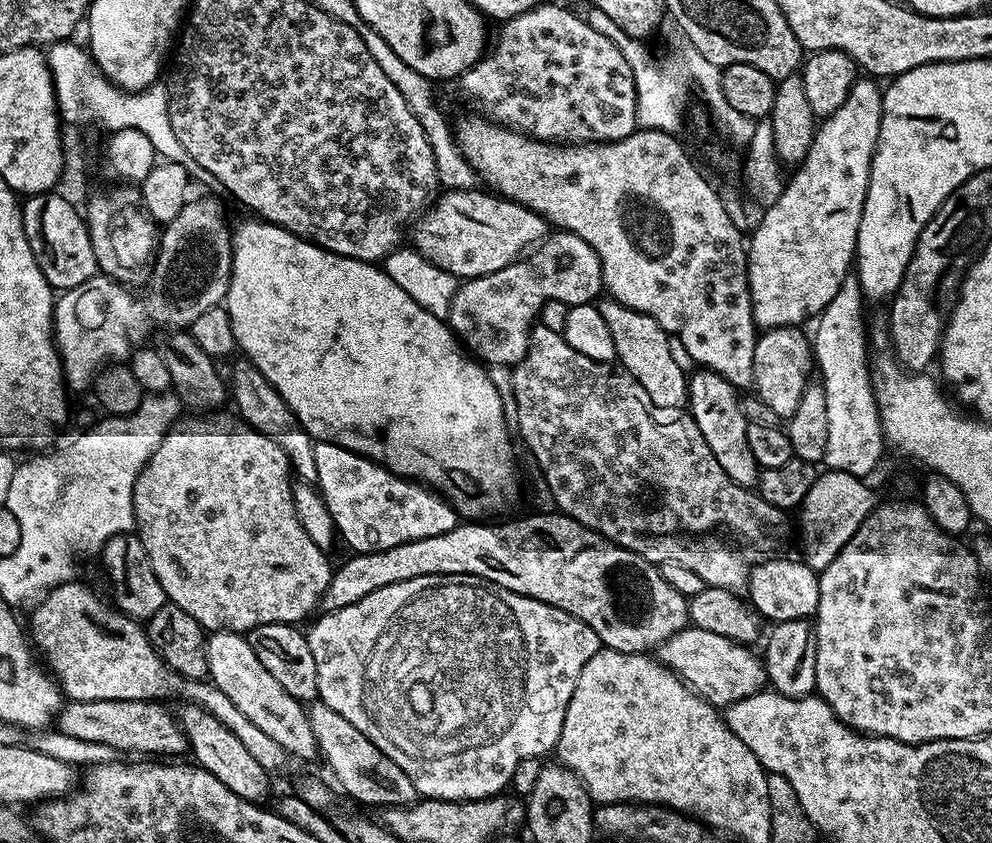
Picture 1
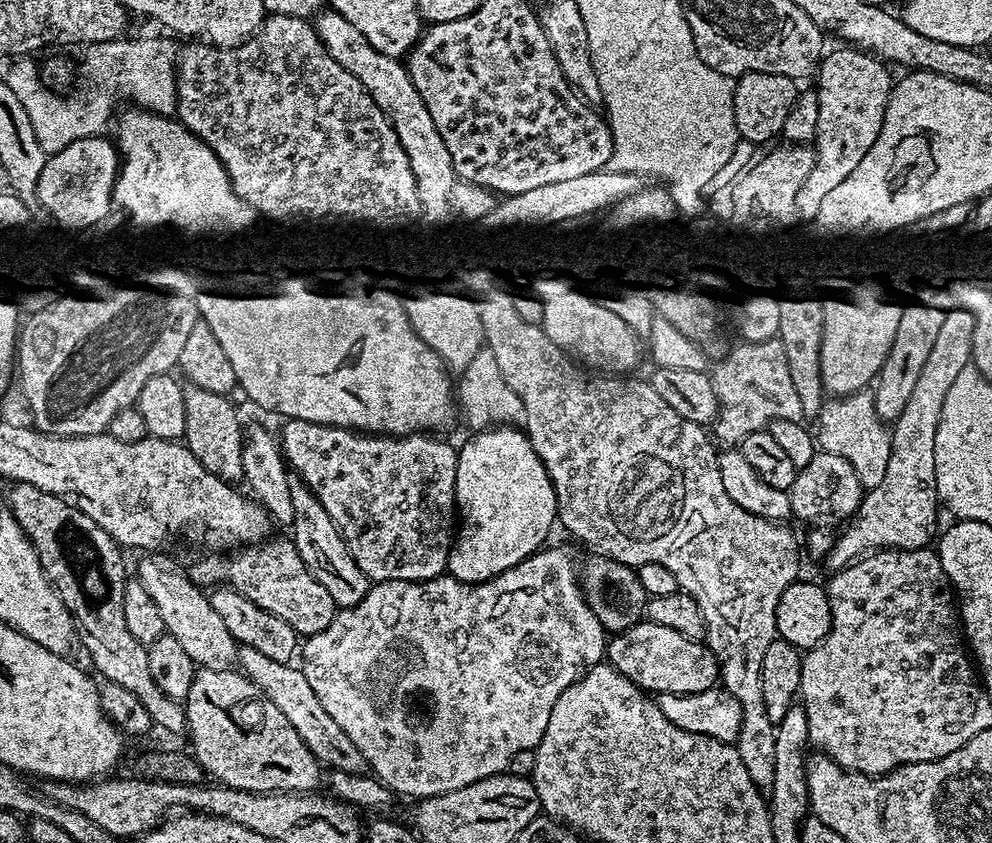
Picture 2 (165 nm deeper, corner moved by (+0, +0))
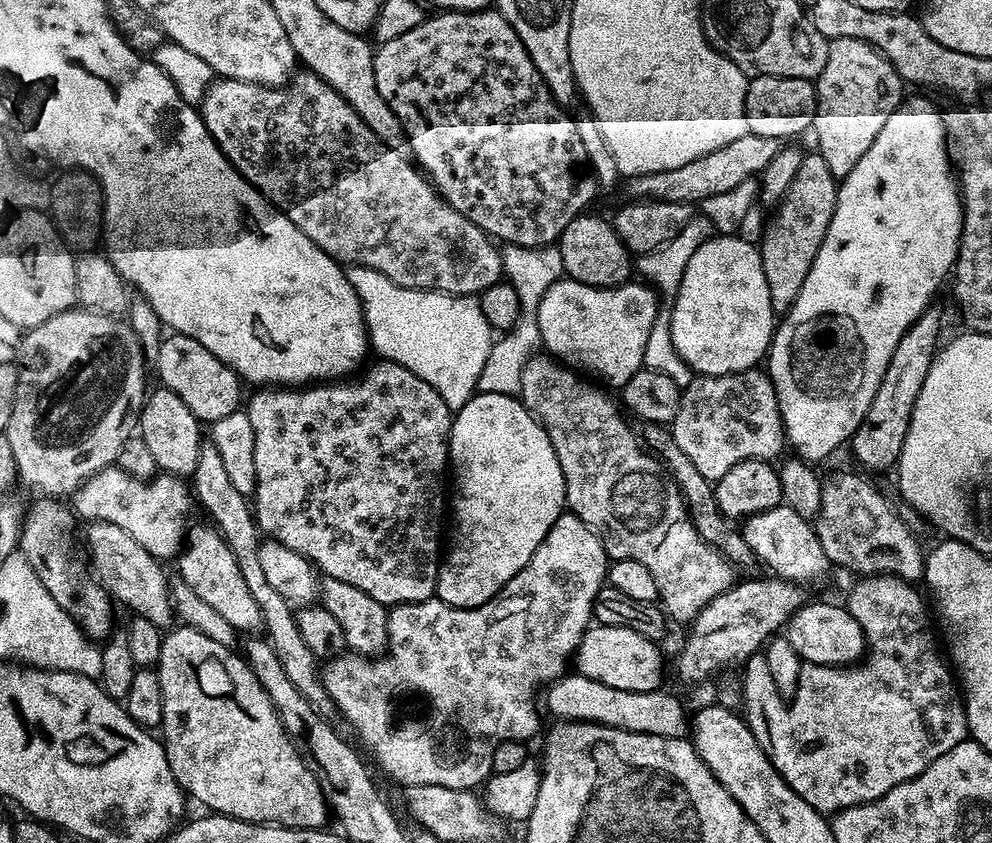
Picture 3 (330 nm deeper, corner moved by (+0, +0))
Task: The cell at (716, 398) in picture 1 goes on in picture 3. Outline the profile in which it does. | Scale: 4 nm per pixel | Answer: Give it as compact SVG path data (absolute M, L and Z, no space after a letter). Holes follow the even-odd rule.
M783 503L770 510L762 510L758 514L745 511L737 519L735 528L750 546L761 565L768 567L773 577L789 580L801 586L809 586L820 580L830 571L826 554L822 550L822 542L818 542L816 529L802 514L794 514Z

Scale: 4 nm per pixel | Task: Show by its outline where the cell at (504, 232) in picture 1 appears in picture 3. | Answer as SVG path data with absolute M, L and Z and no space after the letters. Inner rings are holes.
M749 135L734 142L714 154L706 154L706 158L698 158L698 162L690 162L686 166L678 166L661 172L625 172L621 171L617 185L612 190L600 190L587 201L589 217L608 222L622 210L637 204L653 204L667 201L673 205L686 203L700 206L704 199L713 198L716 194L728 191L745 177L759 177L766 166L773 161L782 147L781 141L774 138L762 138Z

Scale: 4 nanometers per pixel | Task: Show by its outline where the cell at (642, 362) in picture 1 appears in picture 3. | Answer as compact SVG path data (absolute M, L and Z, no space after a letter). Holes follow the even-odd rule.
M569 223L558 237L564 259L564 272L573 276L578 282L591 288L600 288L603 292L622 292L631 289L638 280L637 257L627 248L625 242L607 223L576 223Z

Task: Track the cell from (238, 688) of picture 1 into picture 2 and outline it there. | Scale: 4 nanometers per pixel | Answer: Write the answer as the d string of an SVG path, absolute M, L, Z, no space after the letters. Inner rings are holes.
M144 560L140 564L138 578L142 586L146 586L146 594L154 598L154 606L158 606L158 611L162 614L162 622L167 635L178 638L178 643L186 649L186 654L200 668L227 668L237 663L236 649L238 641L226 630L226 622L222 622L222 614L214 611L214 606L209 593L201 585L193 583L191 577L179 572L176 568L171 568L168 564L163 564L160 560Z

